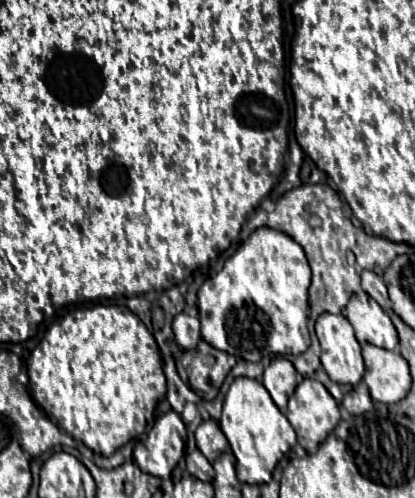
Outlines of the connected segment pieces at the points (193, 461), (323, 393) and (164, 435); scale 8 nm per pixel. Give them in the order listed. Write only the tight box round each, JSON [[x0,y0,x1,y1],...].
[[186,451,214,481],[286,379,340,453],[134,411,187,479]]

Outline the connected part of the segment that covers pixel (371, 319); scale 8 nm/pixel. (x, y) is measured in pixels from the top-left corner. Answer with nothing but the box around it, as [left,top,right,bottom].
[346,291,398,349]

